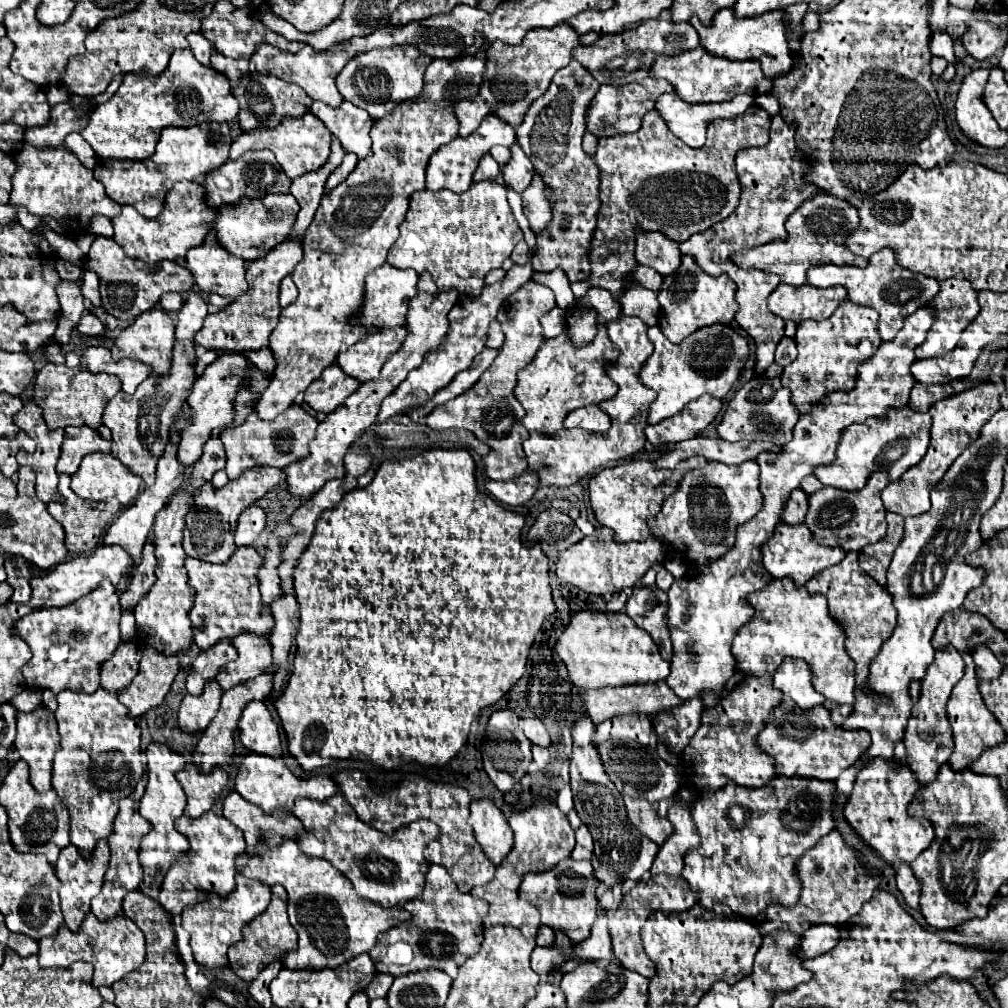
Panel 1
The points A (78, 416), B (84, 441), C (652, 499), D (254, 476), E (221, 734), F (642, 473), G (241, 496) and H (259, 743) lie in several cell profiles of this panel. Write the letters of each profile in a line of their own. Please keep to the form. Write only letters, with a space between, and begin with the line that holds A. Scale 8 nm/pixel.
A
B
C F
D G
E
H

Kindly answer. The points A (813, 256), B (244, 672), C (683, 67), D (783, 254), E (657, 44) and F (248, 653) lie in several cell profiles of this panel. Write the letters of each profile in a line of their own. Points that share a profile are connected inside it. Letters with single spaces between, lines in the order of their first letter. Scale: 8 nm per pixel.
A D
B F
C
E

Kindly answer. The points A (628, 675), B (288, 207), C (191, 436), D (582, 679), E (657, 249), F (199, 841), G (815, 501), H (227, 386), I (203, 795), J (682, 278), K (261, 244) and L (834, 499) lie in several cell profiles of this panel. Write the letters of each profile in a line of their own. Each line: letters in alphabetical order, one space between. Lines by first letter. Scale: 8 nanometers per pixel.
A D
B K
C H
E
F
G L
I
J

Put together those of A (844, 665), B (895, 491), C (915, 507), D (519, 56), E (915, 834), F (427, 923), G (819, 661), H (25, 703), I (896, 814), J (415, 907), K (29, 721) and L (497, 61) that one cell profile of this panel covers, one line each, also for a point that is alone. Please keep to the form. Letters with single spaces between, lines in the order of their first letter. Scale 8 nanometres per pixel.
A G
B C
D L
E I
F J
H
K

